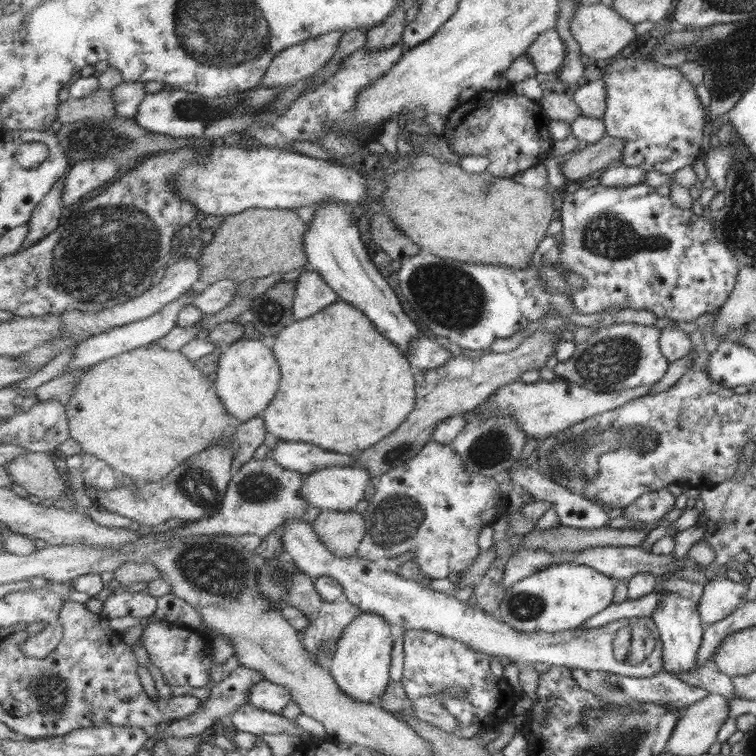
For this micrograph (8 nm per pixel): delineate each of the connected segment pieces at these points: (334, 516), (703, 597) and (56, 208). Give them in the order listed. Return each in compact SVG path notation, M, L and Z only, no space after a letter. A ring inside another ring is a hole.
M322 510L312 525L324 546L339 557L356 557L366 539L366 519L354 510Z
M713 576L702 585L696 611L704 626L725 618L745 597L747 585L736 576Z
M66 175L60 179L49 194L40 202L31 220L28 222L29 234L26 236L22 250L49 236L58 229L59 218L63 215L65 203L62 201Z

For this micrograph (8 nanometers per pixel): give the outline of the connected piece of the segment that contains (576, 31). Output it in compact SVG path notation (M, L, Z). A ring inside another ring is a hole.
M596 3L578 5L570 27L581 54L585 54L590 60L602 61L604 58L618 55L621 49L631 42L635 37L633 25L621 15L615 14L611 7Z

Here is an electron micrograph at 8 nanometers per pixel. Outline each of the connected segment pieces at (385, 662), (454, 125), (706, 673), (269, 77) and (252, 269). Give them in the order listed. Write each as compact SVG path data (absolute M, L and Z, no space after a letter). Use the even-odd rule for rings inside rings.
M363 611L349 626L345 627L338 640L336 650L327 665L338 682L339 688L351 698L371 703L377 698L381 700L387 686L390 686L391 652L396 629L386 618L373 611Z
M512 89L484 90L452 112L443 138L460 155L485 156L490 162L487 170L491 174L511 178L551 157L555 141L550 133L551 123L539 101L517 94Z
M705 662L701 668L697 667L691 672L677 673L676 677L689 686L695 686L707 693L723 696L725 700L735 698L735 691L733 691L730 678L723 674L713 662Z
M334 30L283 50L269 66L262 84L281 86L284 90L297 80L309 80L321 74L327 62L331 62L343 35L342 30Z
M248 209L244 213L224 217L221 226L213 234L213 238L205 246L197 259L202 264L200 285L211 285L230 278L237 283L250 278L265 278L269 274L284 273L309 268L309 259L306 255L304 236L310 224L303 222L291 209Z

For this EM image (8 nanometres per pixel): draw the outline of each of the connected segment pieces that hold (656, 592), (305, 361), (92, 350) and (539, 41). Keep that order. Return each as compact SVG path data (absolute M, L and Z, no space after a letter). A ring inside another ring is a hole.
M655 588L649 594L637 600L624 600L619 603L609 604L607 608L603 608L601 612L587 618L576 628L599 628L619 619L633 620L637 617L650 617L655 610L656 604L665 593L669 593L669 591Z
M343 300L286 326L272 348L283 370L283 382L262 416L269 436L357 456L395 433L417 406L415 367L392 340L377 330L362 310Z
M185 293L177 300L171 302L171 304L165 305L165 308L162 308L157 314L154 314L149 318L115 327L110 331L98 333L94 337L85 339L75 348L74 356L63 373L69 374L80 368L96 365L98 362L103 362L104 360L113 358L118 354L123 354L124 352L129 352L130 350L141 348L142 346L149 346L151 343L156 342L156 340L167 336L167 334L178 325L178 314L183 310L183 307L185 305L191 305L196 296L197 295L193 293L193 296L189 297L189 294Z
M556 29L548 30L535 39L525 52L537 66L539 73L557 76L568 53L566 44Z

